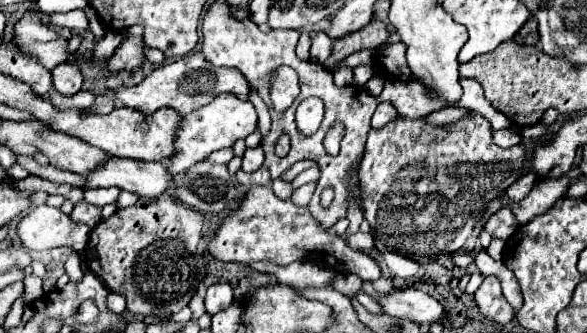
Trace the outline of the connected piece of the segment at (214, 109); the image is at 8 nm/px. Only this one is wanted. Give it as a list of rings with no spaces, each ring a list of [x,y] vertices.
[[[217,95],[217,99],[213,99],[209,105],[181,117],[181,127],[177,127],[177,139],[173,139],[177,155],[171,155],[169,159],[169,173],[177,175],[189,169],[191,165],[207,159],[209,153],[223,147],[231,147],[237,139],[245,139],[247,135],[251,135],[255,127],[257,111],[251,101],[235,99],[235,95]]]

